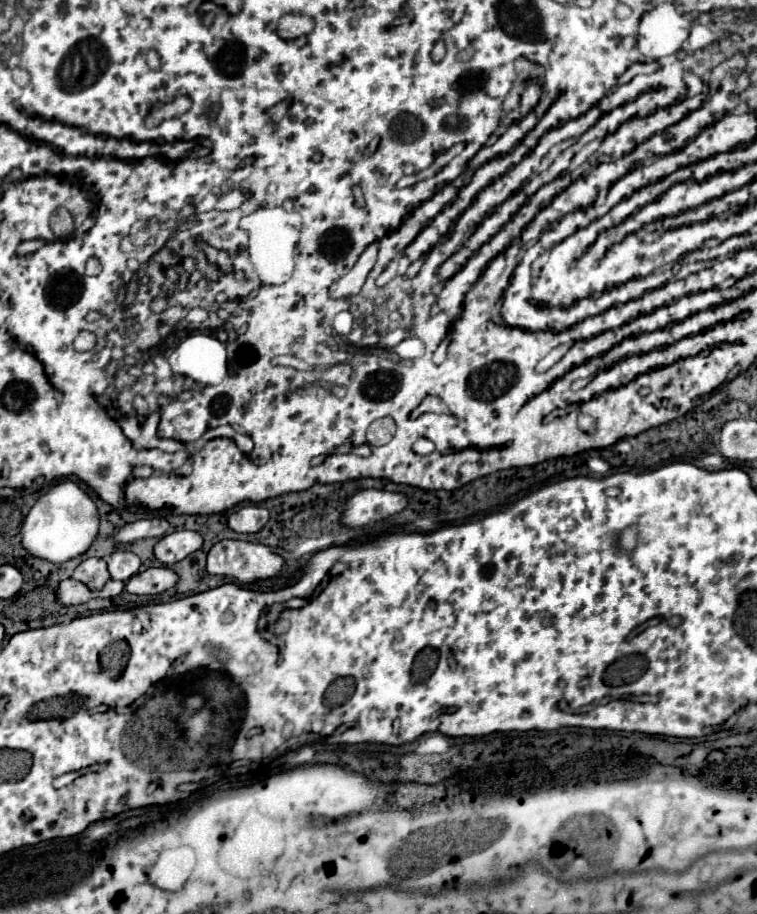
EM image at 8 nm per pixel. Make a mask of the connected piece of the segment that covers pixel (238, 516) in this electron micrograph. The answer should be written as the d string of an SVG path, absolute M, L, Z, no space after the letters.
M261 505L237 507L227 519L229 527L237 533L257 533L265 527L267 521L269 521L269 511Z

